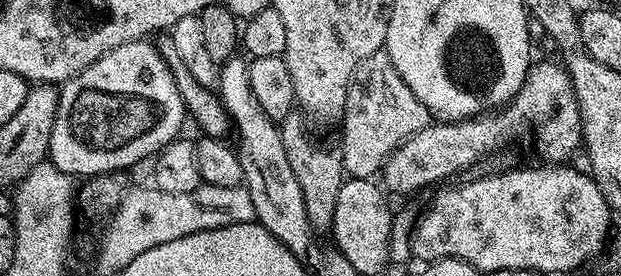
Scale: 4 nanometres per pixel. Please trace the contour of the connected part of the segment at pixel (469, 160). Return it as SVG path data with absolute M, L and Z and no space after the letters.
M544 62L541 66L533 65L520 91L513 96L511 102L495 112L485 112L462 122L440 120L425 130L420 130L412 138L407 138L382 167L382 175L388 181L387 189L412 194L431 182L452 178L455 174L478 165L487 154L510 145L527 130L532 130L536 137L536 150L545 158L545 163L567 163L567 158L582 146L580 108L577 87L574 84L572 86L571 82L573 79L566 69L557 66L552 62Z

